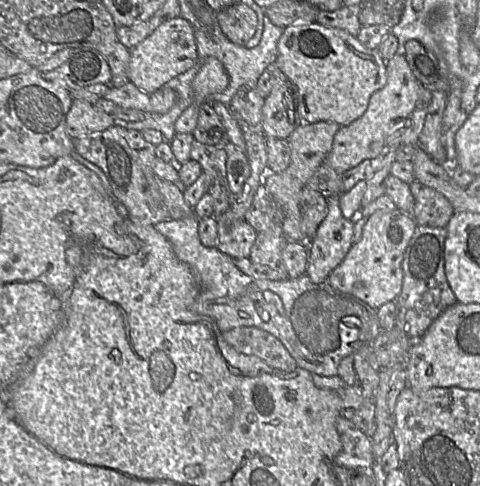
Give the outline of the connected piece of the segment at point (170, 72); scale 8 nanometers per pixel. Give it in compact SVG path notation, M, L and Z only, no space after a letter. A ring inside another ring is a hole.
M182 16L160 24L147 38L130 49L128 79L146 94L152 94L197 63L197 42L192 24Z

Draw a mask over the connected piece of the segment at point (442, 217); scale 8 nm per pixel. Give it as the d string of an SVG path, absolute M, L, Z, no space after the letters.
M416 179L410 184L410 191L414 198L411 216L417 226L446 228L455 212L452 204L441 193Z

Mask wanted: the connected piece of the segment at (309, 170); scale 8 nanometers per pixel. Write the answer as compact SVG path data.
M335 122L301 123L287 139L291 149L290 165L280 173L268 173L262 186L277 202L284 213L282 223L283 236L287 241L305 242L303 233L303 218L300 212L299 200L302 189L308 185L309 179L316 170L325 163L331 151L335 133L340 125Z

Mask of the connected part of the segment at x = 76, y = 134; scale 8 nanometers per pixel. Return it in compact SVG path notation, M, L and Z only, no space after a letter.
M73 99L66 116L66 133L72 139L79 139L105 131L115 124L116 119L112 114L97 109L91 103Z

